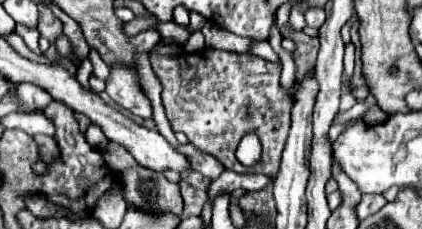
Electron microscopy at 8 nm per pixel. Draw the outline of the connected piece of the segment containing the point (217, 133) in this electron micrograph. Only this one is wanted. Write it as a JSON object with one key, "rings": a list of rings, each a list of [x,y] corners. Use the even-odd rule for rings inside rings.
{"rings":[[[211,47],[169,57],[149,51],[149,61],[163,85],[163,107],[173,131],[183,131],[195,147],[215,155],[229,171],[277,175],[293,107],[291,97],[281,89],[279,65],[257,55],[239,55]],[[245,133],[255,133],[263,145],[261,161],[255,167],[243,167],[235,159],[235,149]]]}

